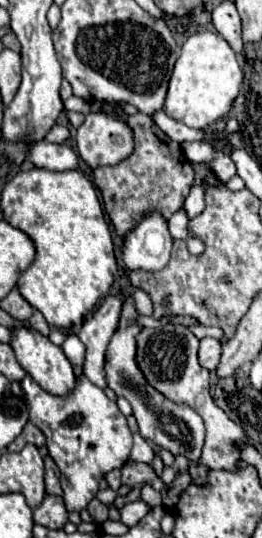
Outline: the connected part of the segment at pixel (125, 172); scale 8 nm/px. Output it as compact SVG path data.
M137 113L125 121L135 133L133 155L115 167L97 167L93 171L93 179L103 195L105 211L119 235L125 235L149 209L159 209L163 217L169 219L177 209L183 207L195 175L191 163L183 155L181 145L169 139L149 115Z

